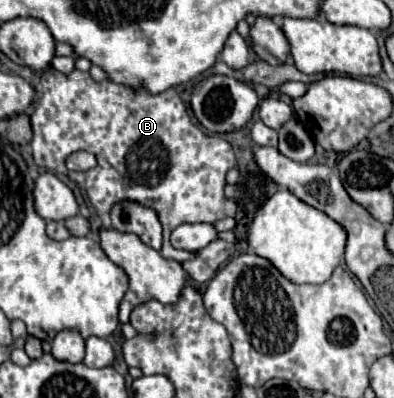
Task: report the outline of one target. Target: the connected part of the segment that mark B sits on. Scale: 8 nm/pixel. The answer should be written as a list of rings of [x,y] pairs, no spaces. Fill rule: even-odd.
[[[54,67],[46,69],[42,75],[42,93],[34,101],[34,111],[30,115],[32,121],[32,155],[36,165],[46,167],[50,171],[66,173],[72,181],[76,181],[88,195],[92,207],[98,215],[110,213],[112,205],[122,199],[134,199],[146,207],[158,211],[162,227],[164,227],[164,245],[162,255],[174,261],[194,259],[196,253],[180,251],[170,245],[170,233],[182,223],[216,223],[224,217],[234,217],[238,207],[232,197],[224,195],[226,173],[236,165],[236,157],[232,145],[218,137],[204,133],[200,127],[192,123],[188,103],[176,93],[176,89],[168,89],[164,93],[152,95],[146,87],[132,89],[112,79],[94,81],[90,73],[74,69],[72,73],[60,73]],[[74,151],[90,151],[96,155],[98,165],[90,171],[76,173],[66,169],[66,157]]]

